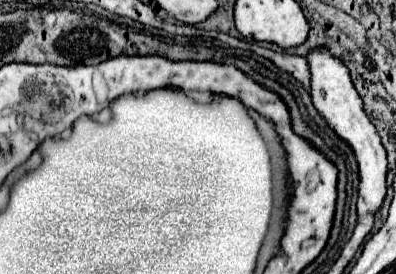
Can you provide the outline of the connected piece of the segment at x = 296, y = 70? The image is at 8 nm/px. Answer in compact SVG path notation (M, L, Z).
M254 44L254 50L258 56L268 58L270 62L274 62L278 68L282 68L284 72L292 74L296 78L298 84L304 86L304 90L310 94L310 70L308 70L308 62L300 56L292 56L292 54L284 54L284 52L270 52L258 44Z

